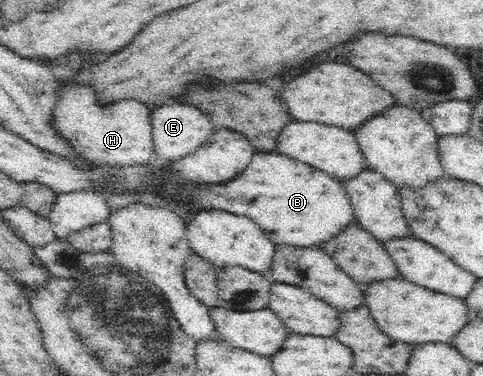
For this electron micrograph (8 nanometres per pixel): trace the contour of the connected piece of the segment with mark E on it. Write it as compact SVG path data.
M165 105L161 109L155 109L151 115L151 127L155 153L150 165L157 168L193 153L201 145L205 145L215 131L210 118L198 107L191 105Z

